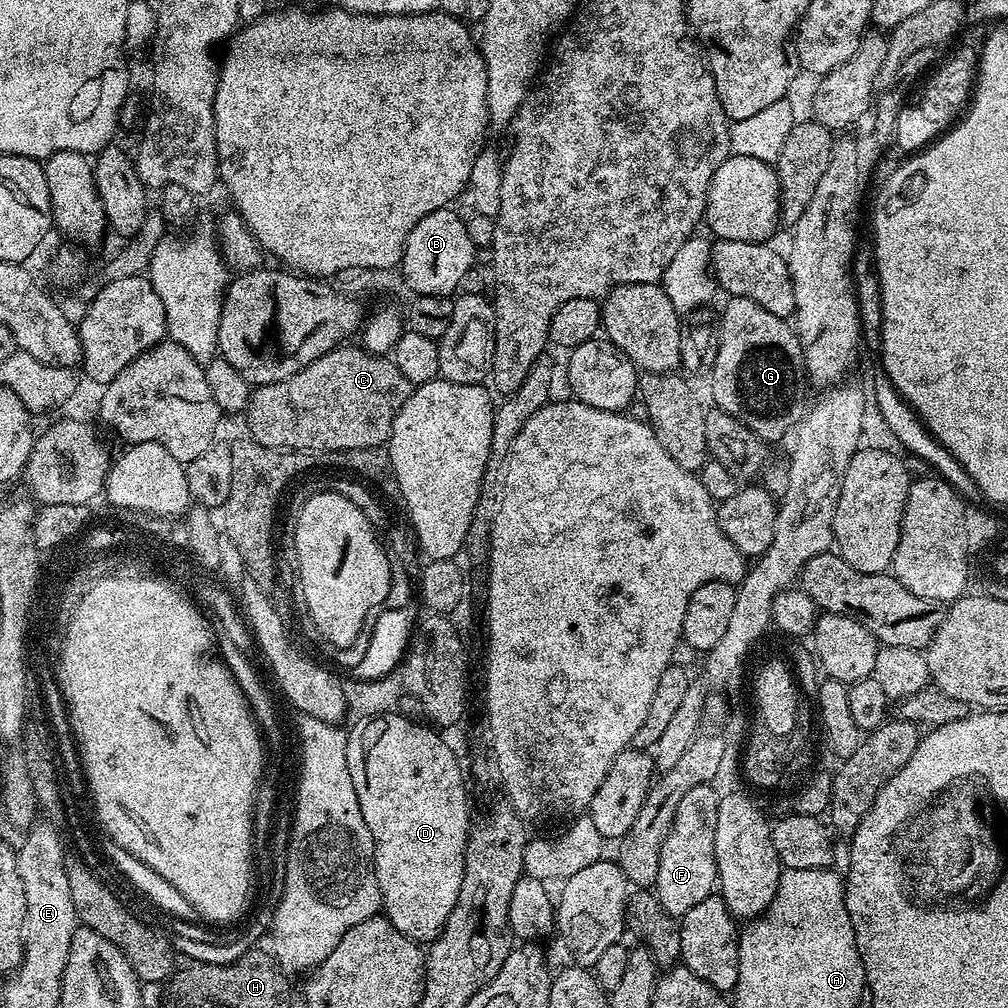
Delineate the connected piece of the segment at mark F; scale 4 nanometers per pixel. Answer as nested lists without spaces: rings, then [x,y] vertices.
[[[703,784],[682,794],[682,802],[678,802],[678,814],[674,814],[670,834],[664,839],[662,854],[658,858],[658,878],[654,885],[654,895],[665,912],[677,918],[684,916],[686,910],[698,906],[702,898],[713,895],[718,884],[714,826],[718,826],[720,796],[714,789],[712,784]]]

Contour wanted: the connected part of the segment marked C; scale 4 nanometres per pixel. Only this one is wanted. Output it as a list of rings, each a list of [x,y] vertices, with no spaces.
[[[341,346],[322,354],[298,374],[290,374],[290,378],[253,387],[246,409],[249,433],[262,446],[285,452],[383,448],[394,418],[413,387],[387,355],[371,354],[360,346]]]

